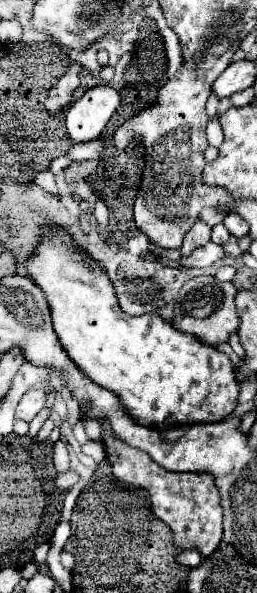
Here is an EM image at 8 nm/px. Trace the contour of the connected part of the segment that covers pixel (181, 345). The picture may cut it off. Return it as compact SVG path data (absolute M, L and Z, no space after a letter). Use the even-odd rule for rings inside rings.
M46 229L42 245L28 261L30 279L44 291L48 305L52 309L54 331L70 355L70 359L80 365L94 383L114 391L120 399L122 409L144 427L168 429L174 425L192 425L192 423L210 423L226 419L238 405L240 381L232 361L218 351L216 347L200 343L188 333L176 331L168 321L156 313L130 317L126 315L116 299L114 287L106 277L106 271L92 261L86 253L72 245L72 237L62 229Z

